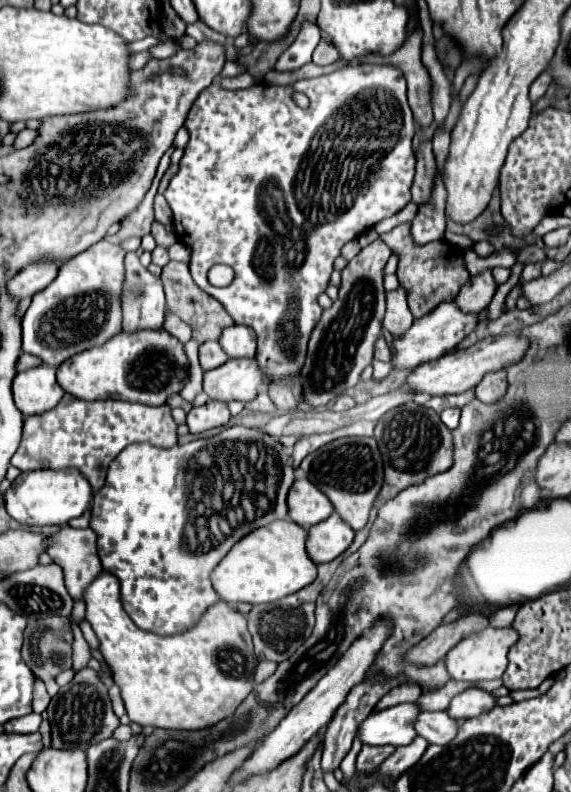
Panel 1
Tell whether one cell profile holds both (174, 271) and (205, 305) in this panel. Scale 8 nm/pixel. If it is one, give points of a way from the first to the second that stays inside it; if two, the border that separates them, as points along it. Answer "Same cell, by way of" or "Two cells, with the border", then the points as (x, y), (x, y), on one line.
Same cell, by way of (191, 285)

